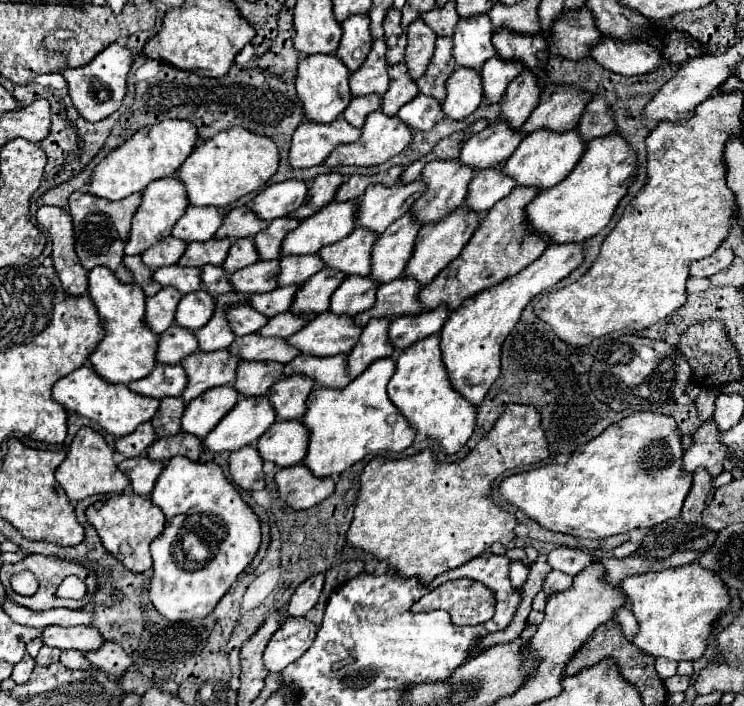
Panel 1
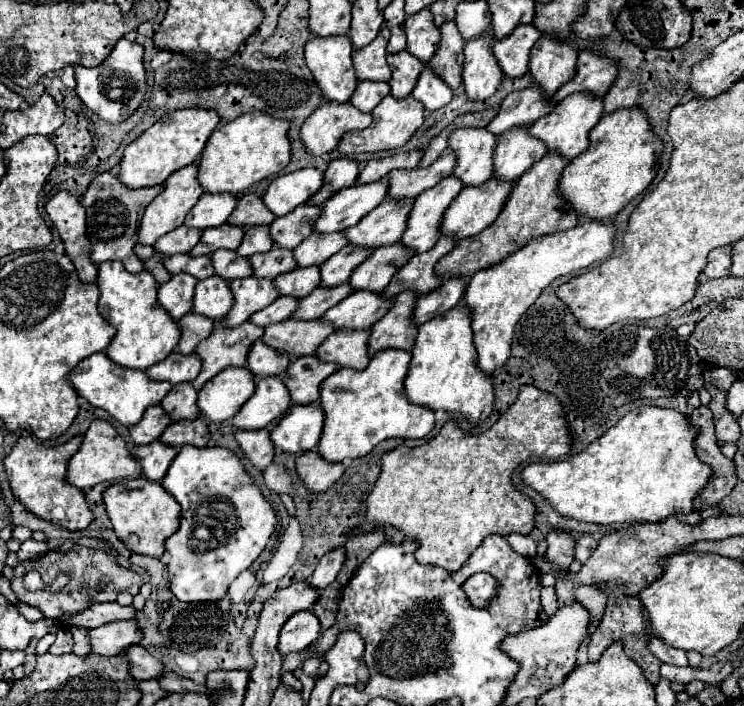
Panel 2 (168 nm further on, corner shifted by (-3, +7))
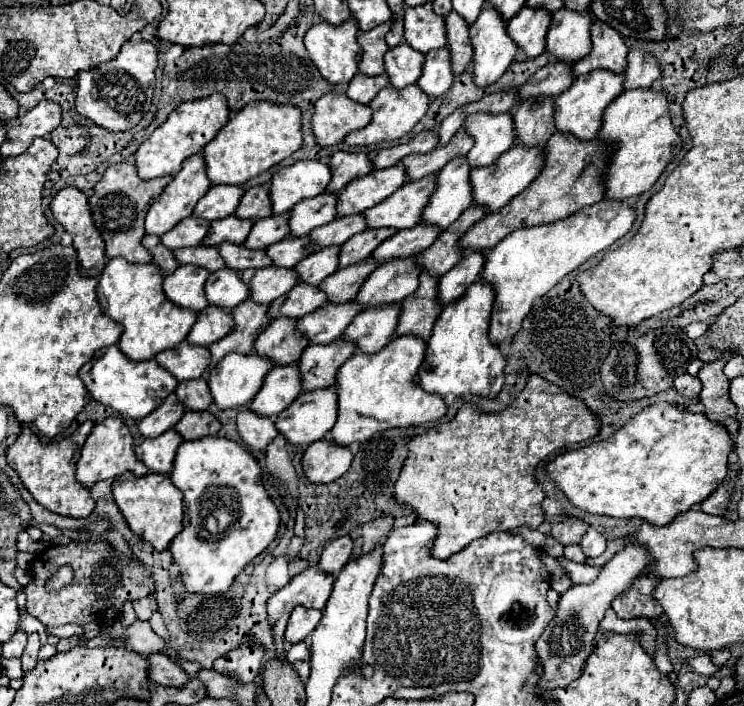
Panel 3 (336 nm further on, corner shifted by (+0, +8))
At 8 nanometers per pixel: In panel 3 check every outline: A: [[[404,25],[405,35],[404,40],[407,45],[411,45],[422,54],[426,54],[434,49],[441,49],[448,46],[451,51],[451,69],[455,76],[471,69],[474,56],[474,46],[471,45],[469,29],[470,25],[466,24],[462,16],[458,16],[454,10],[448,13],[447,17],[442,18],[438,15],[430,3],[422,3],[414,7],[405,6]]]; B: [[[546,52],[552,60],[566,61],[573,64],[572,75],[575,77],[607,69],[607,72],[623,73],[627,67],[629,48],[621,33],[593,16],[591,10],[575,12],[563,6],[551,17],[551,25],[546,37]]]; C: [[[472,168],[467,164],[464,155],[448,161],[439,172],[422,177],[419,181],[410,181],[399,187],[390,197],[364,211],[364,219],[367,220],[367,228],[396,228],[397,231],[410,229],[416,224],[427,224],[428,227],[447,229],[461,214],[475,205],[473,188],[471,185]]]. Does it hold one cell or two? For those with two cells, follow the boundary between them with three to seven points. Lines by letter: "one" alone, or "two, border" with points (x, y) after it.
A: two, border (445, 18), (446, 32), (447, 45)
B: two, border (595, 18), (590, 26), (590, 49), (573, 64)
C: two, border (439, 172), (435, 178), (434, 191), (419, 215), (420, 222)

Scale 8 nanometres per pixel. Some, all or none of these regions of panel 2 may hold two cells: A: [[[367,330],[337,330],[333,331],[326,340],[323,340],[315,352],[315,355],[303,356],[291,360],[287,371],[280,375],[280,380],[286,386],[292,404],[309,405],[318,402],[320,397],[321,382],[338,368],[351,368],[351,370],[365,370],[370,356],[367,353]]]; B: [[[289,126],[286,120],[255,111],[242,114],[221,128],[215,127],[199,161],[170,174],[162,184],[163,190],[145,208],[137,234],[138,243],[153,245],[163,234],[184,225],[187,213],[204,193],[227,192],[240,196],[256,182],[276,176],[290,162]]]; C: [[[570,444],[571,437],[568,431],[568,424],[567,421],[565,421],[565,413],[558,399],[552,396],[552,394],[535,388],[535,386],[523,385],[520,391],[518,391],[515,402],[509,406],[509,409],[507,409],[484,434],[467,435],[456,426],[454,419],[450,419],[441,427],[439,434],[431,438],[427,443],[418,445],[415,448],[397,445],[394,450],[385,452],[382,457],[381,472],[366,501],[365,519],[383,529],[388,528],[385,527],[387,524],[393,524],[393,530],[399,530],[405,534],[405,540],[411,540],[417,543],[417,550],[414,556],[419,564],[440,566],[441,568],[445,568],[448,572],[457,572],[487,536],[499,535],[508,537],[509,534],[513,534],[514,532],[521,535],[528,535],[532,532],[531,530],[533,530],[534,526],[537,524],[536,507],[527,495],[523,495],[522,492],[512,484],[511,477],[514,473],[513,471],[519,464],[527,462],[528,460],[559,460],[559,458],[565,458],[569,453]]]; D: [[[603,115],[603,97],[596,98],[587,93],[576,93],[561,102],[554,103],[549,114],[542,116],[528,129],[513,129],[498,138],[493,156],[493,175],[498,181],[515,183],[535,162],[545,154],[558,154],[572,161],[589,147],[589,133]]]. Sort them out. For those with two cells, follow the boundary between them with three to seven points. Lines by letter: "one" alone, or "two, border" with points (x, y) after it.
A: two, border (316, 354), (319, 359), (331, 361), (338, 367)
B: two, border (197, 163), (196, 179), (204, 192)
C: one
D: two, border (528, 129), (527, 132), (544, 145), (547, 153)

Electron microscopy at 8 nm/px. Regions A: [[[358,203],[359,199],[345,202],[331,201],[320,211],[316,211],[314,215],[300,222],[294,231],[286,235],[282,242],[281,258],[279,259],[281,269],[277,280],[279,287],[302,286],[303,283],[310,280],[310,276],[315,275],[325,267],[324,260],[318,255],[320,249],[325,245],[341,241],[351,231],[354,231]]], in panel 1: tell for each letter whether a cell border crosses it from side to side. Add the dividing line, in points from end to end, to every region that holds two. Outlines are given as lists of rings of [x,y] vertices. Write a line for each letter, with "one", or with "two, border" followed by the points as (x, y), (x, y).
A: two, border (317, 254), (285, 254), (281, 257)

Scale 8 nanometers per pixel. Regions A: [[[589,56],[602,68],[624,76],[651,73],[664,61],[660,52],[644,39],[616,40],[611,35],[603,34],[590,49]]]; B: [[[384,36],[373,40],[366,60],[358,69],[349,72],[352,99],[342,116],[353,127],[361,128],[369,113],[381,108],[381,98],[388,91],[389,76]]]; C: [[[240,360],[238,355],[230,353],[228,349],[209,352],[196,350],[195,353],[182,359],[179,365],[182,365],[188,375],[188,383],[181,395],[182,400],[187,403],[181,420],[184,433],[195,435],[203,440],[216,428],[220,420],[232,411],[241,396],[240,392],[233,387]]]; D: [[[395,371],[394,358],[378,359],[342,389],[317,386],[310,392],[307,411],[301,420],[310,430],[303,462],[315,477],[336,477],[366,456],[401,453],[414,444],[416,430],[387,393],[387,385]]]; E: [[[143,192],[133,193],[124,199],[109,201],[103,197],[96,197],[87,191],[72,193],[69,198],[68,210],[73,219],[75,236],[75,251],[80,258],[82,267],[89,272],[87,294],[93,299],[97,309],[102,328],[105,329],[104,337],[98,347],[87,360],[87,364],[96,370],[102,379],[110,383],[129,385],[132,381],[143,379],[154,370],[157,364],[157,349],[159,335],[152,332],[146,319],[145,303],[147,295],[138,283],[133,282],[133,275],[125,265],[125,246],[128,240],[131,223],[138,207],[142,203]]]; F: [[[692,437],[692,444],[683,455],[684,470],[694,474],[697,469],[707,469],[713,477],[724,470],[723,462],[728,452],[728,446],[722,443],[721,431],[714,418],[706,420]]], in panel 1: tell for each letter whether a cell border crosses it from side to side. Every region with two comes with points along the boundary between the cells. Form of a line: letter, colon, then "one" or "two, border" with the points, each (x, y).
A: one
B: two, border (352, 96), (375, 93), (380, 98)
C: two, border (232, 384), (220, 384), (208, 388), (187, 403)
D: one
E: two, border (88, 271), (94, 266), (102, 265), (106, 266), (122, 282), (132, 282)
F: one

